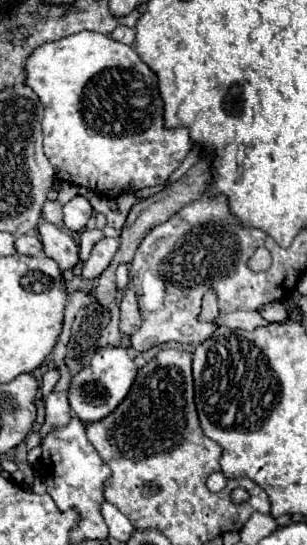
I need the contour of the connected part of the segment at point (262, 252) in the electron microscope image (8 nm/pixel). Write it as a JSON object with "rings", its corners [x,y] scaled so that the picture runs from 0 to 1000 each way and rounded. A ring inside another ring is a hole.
{"rings":[[[844,455],[818,477],[811,477],[811,492],[824,492],[831,499],[850,499],[850,495],[870,495],[883,488],[883,466],[870,455]]]}

